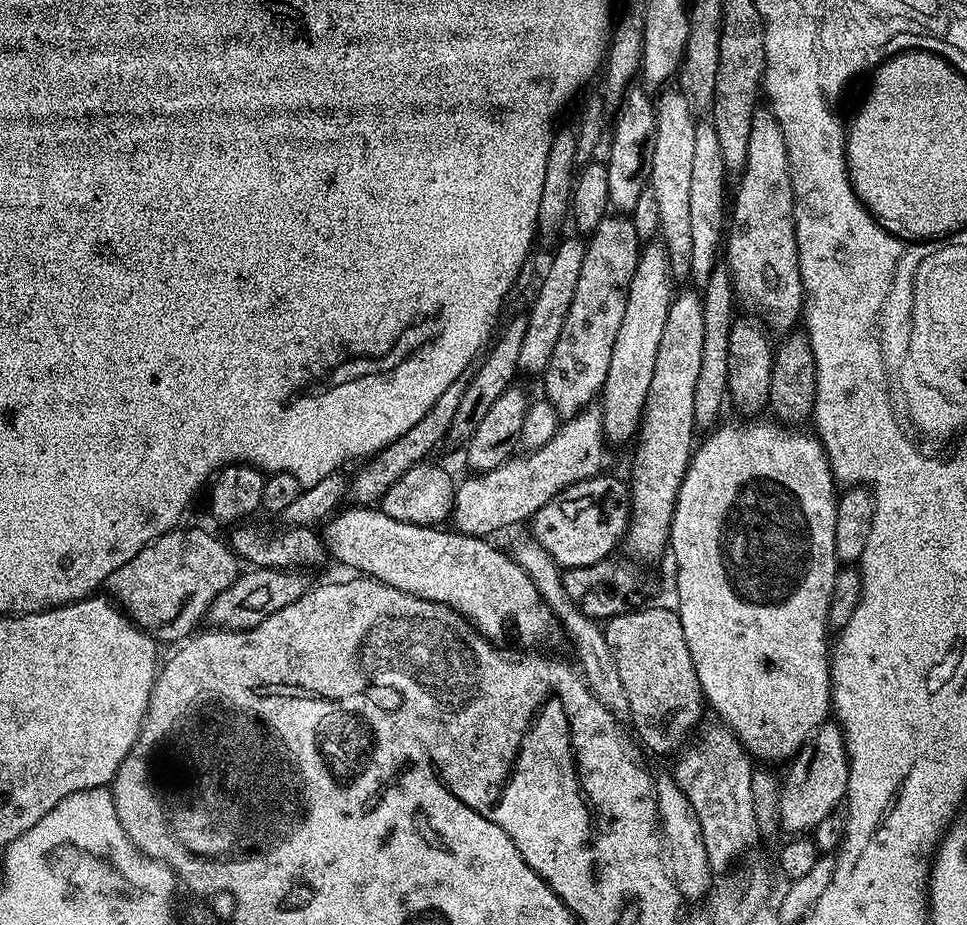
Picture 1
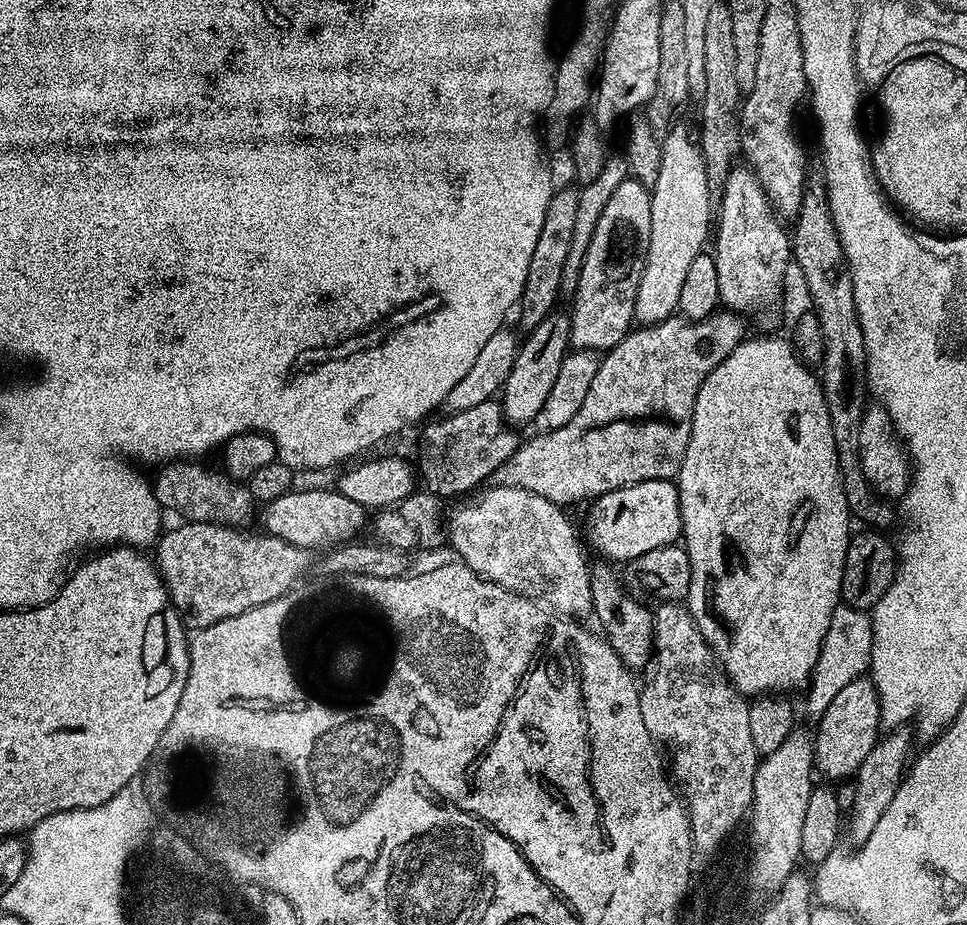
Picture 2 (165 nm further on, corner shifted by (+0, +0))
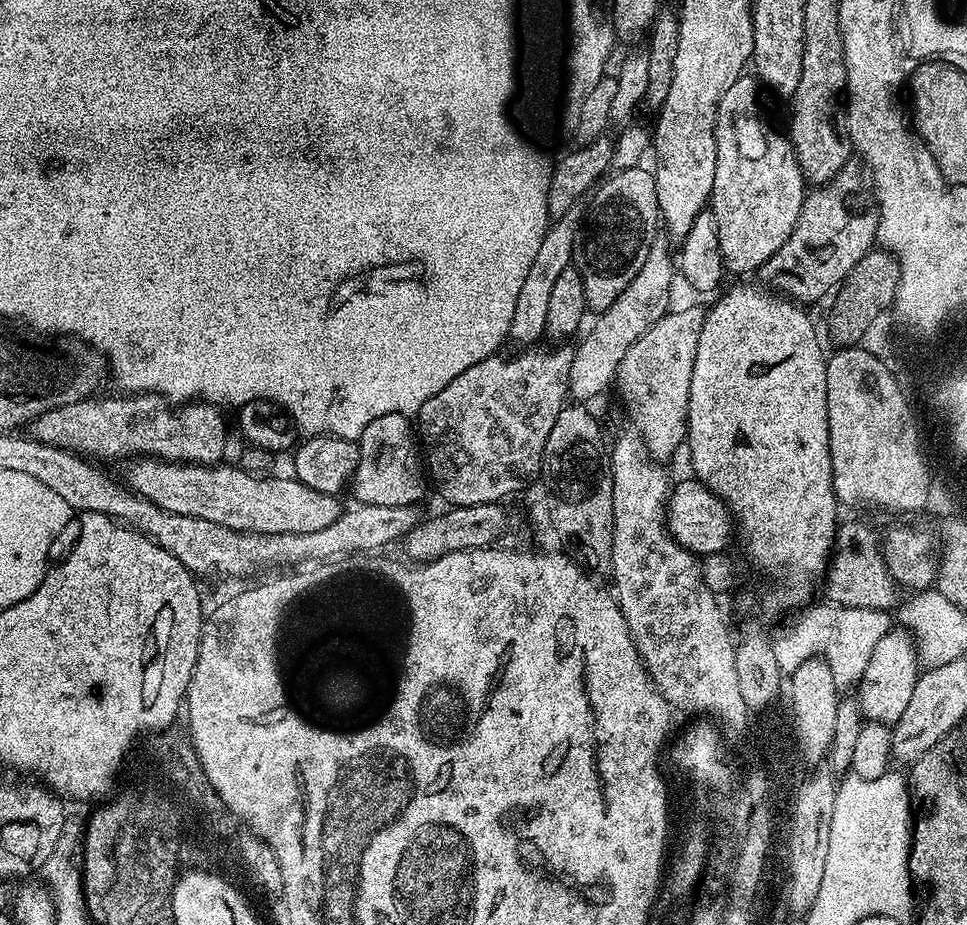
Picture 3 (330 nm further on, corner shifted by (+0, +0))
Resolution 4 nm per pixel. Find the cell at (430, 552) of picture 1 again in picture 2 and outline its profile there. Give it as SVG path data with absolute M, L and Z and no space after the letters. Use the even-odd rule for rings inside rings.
M300 488L282 494L282 498L274 498L263 509L263 531L270 536L282 538L282 542L290 542L294 546L302 546L309 550L316 548L331 549L355 541L360 531L366 528L366 510L358 506L358 502L350 502L338 490L332 492L328 488Z

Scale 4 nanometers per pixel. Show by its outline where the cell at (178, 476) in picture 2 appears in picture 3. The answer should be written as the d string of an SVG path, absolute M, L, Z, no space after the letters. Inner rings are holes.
M138 392L135 394L115 394L116 396L97 395L95 398L70 402L70 406L58 406L54 410L46 410L38 418L34 418L30 425L31 439L42 442L43 444L53 444L55 448L65 448L68 452L75 452L84 458L94 458L97 456L100 460L124 460L131 461L133 458L155 458L158 460L167 460L174 464L218 464L225 459L224 451L228 448L228 428L224 425L224 416L219 407L207 402L189 402L179 406L173 406L164 397L156 392Z

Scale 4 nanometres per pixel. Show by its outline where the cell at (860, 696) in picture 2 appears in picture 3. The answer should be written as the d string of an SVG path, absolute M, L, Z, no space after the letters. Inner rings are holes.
M892 626L885 637L878 641L869 665L866 666L858 683L860 713L863 714L865 721L876 721L887 726L896 724L898 718L902 718L906 705L910 703L916 677L921 671L922 665L911 632L900 626Z

